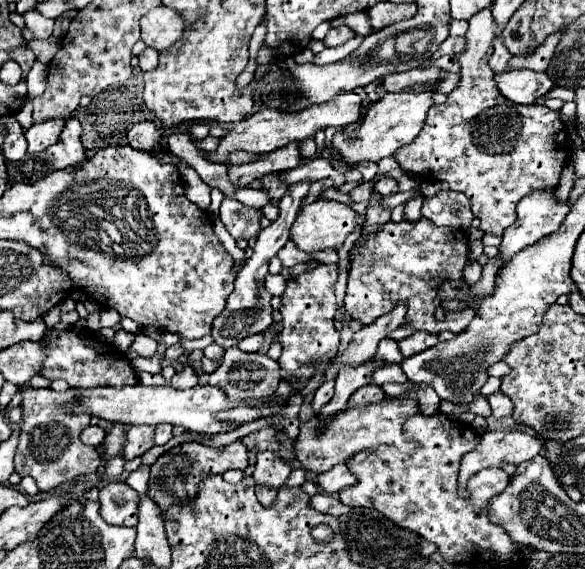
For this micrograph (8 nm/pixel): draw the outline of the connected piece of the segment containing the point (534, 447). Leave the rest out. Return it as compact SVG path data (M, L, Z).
M518 428L508 430L486 430L480 444L462 458L460 464L460 496L466 496L466 482L472 474L486 466L500 466L502 462L520 464L534 458L544 446L542 434L530 434Z

